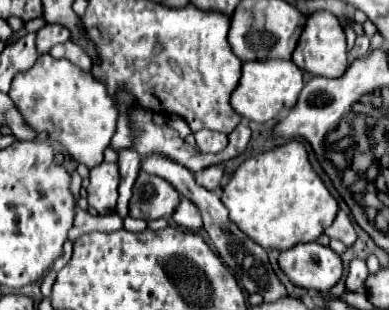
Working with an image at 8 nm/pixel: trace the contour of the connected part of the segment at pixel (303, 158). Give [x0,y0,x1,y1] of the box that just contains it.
[222,139,338,251]

